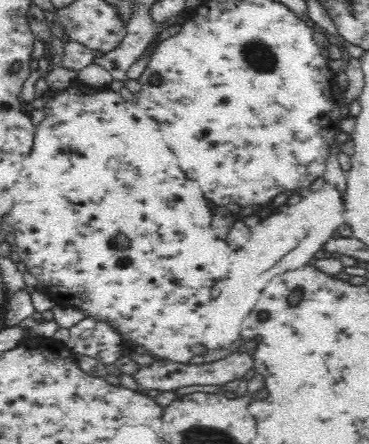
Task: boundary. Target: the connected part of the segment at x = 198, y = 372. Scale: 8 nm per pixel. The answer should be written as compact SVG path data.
M234 351L233 353L229 353L225 358L203 364L181 363L169 361L168 359L153 361L148 366L140 366L132 376L139 388L148 389L152 393L155 393L161 390L174 391L180 387L195 384L224 385L232 380L242 378L250 369L254 369L254 359L248 353Z

